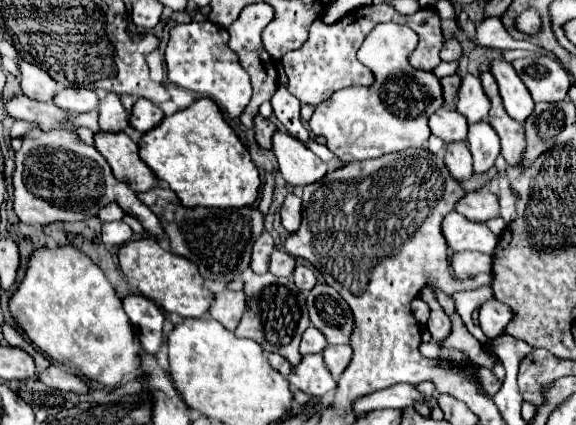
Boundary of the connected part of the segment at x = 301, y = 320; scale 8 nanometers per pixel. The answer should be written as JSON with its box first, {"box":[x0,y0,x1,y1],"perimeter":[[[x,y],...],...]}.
{"box":[234,268,310,366],"perimeter":[[[248,268],[242,272],[242,280],[246,282],[244,292],[248,296],[248,308],[234,334],[238,338],[250,338],[258,342],[264,352],[276,352],[284,356],[292,366],[298,366],[298,362],[302,360],[298,352],[298,344],[304,330],[310,326],[306,300],[302,292],[294,286],[290,278],[278,278],[270,272],[256,274]]]}

